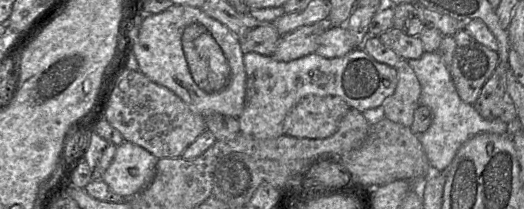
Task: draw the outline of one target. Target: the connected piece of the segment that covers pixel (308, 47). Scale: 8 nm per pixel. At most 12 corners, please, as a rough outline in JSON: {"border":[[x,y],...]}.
{"border":[[327,19],[281,36],[272,57],[289,62],[315,53]]}

